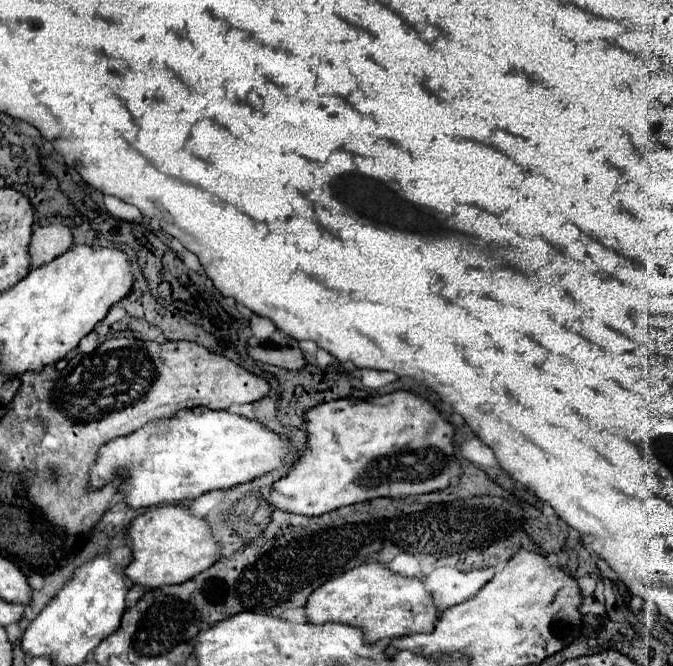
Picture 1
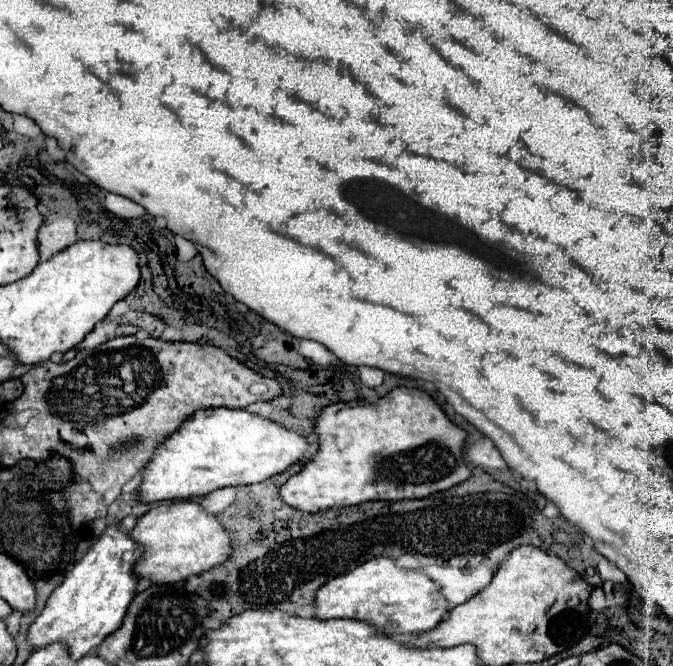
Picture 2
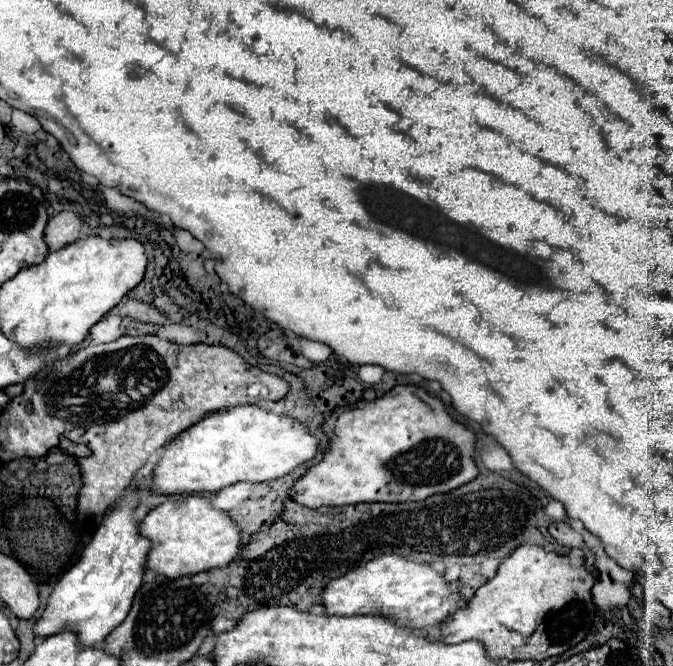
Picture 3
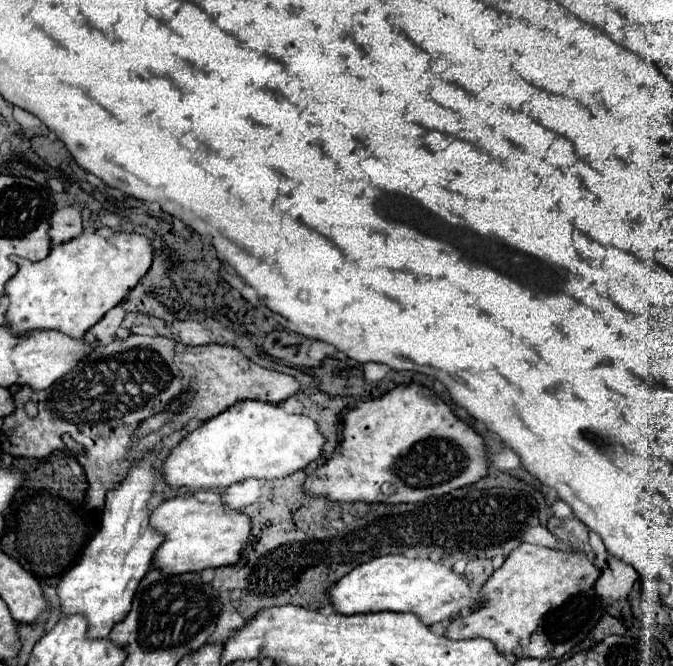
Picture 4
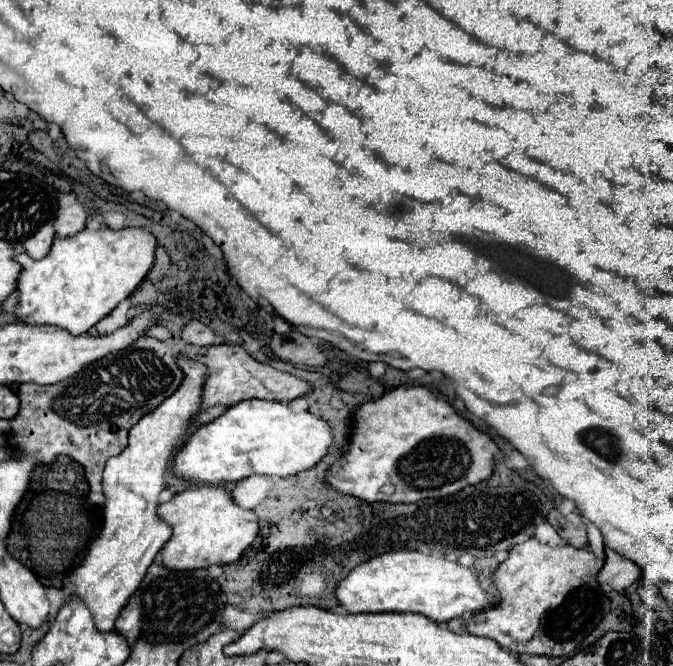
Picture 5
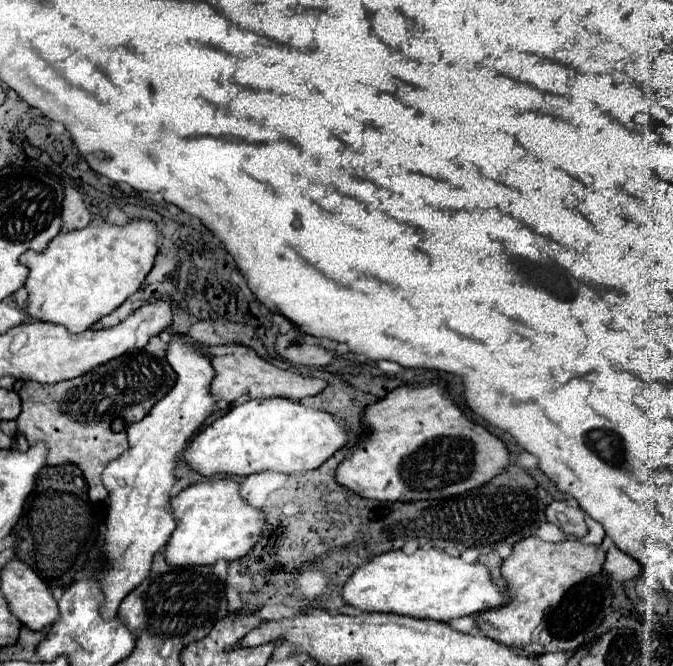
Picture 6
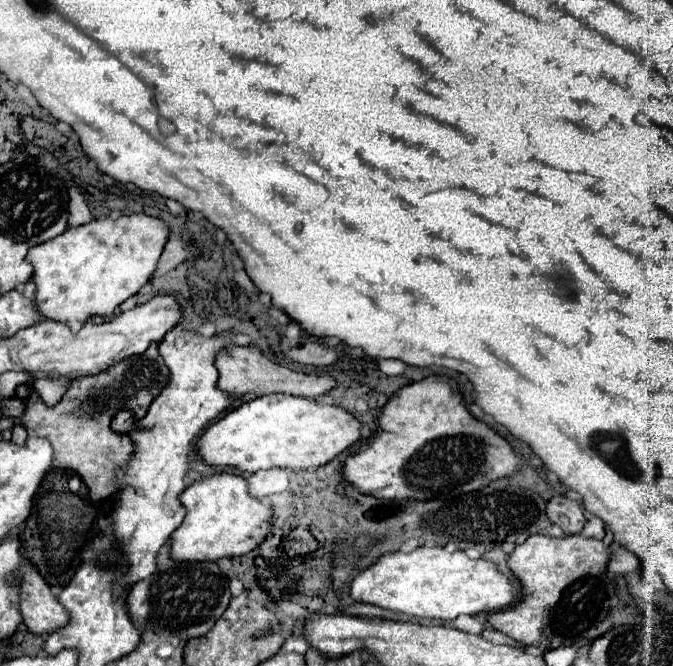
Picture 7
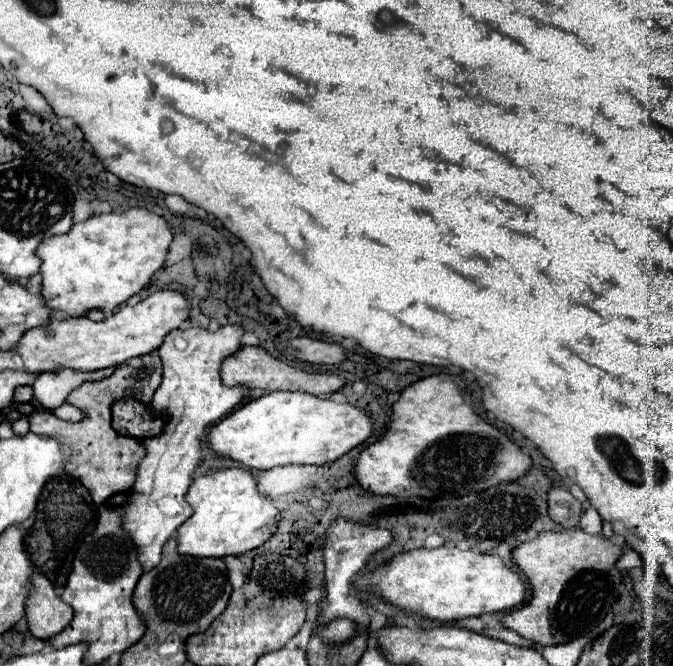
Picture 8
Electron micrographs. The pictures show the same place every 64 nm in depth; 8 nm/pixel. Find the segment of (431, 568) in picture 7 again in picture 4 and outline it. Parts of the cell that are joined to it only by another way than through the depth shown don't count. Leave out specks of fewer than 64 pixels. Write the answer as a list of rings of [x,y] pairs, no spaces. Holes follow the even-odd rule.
[[[430,554],[429,560],[396,556],[380,556],[366,564],[360,564],[350,574],[340,578],[330,590],[332,608],[340,614],[366,614],[366,612],[412,612],[426,626],[458,616],[464,608],[472,608],[476,600],[472,598],[468,582],[454,574],[450,566],[440,564],[440,554]]]

